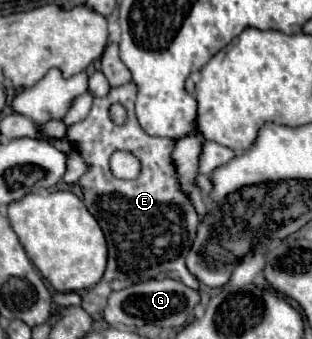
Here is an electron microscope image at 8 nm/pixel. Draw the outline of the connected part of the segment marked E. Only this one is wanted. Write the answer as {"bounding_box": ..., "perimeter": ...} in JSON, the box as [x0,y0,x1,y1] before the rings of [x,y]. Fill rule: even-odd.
{"bounding_box":[68,85,200,321],"perimeter":[[[136,85],[114,87],[108,97],[94,97],[94,105],[88,117],[80,123],[68,127],[68,141],[80,151],[82,159],[90,169],[78,181],[84,191],[84,203],[88,211],[100,223],[106,241],[108,241],[108,267],[98,285],[82,295],[82,307],[92,315],[94,321],[100,321],[104,315],[106,299],[112,291],[124,289],[128,285],[170,277],[182,281],[184,285],[198,289],[198,279],[186,269],[186,255],[196,237],[200,223],[198,213],[194,211],[190,199],[178,189],[178,177],[170,161],[174,149],[174,139],[152,137],[144,133],[134,115]],[[122,103],[126,107],[126,123],[116,125],[110,119],[110,105]],[[114,151],[128,151],[138,157],[142,169],[136,179],[118,179],[110,171],[110,157]]]}

